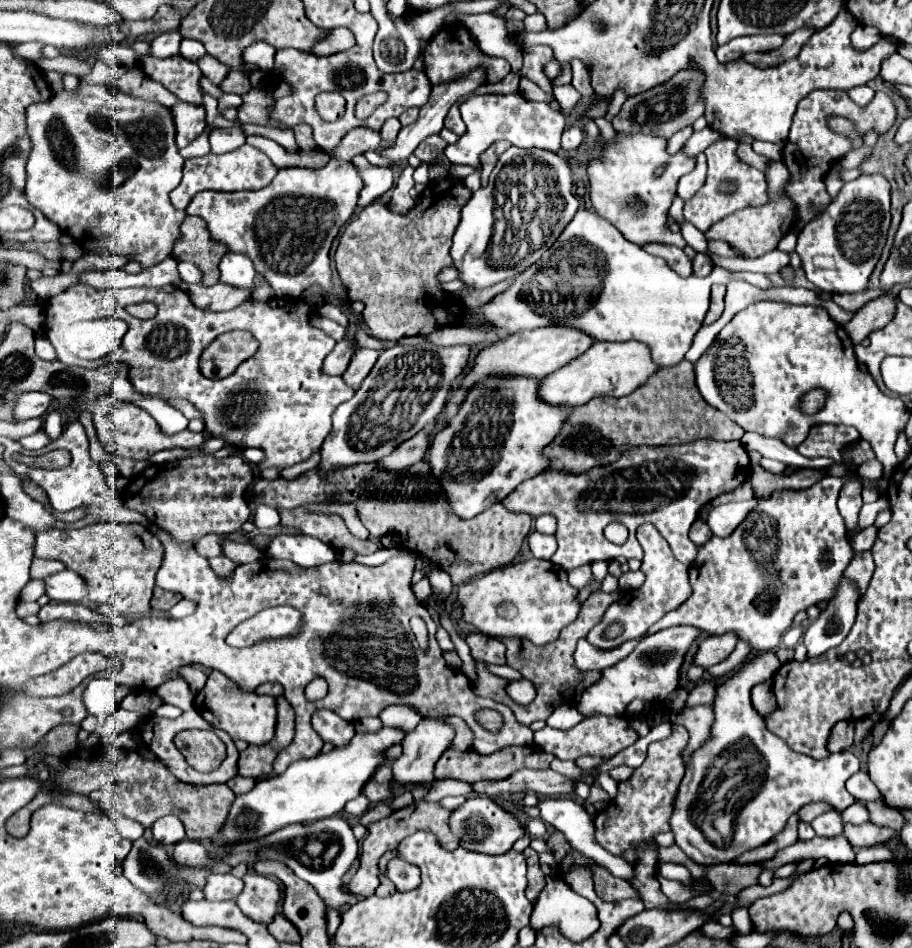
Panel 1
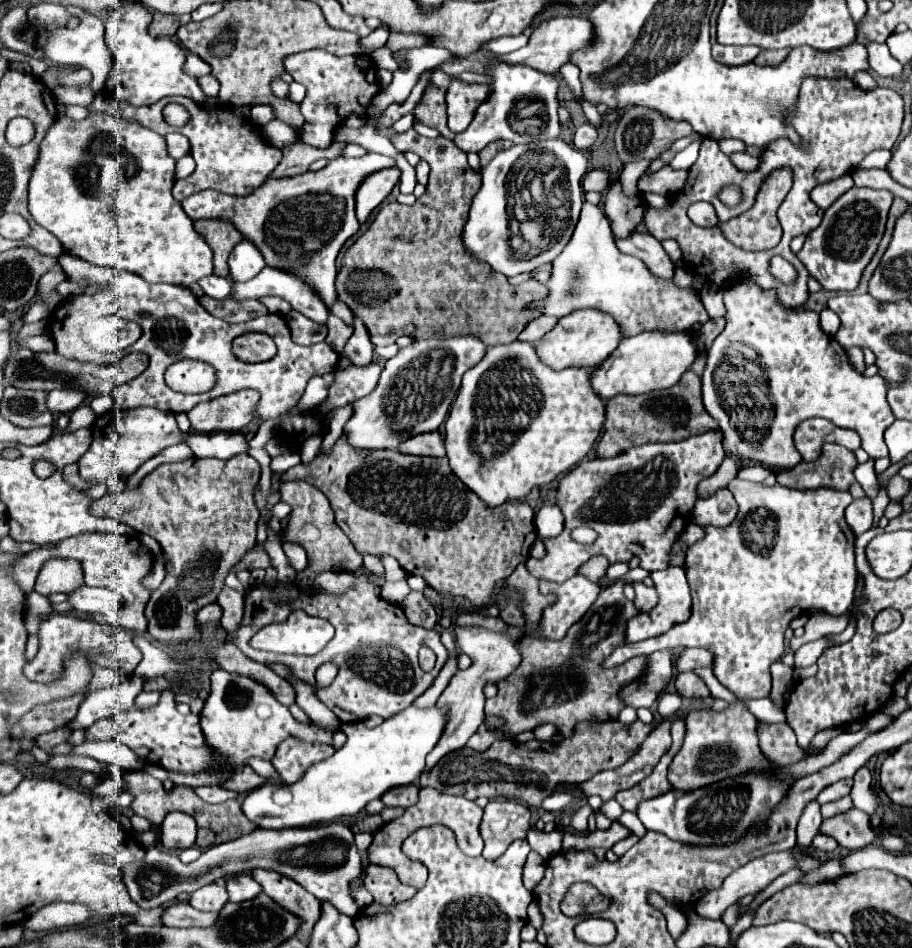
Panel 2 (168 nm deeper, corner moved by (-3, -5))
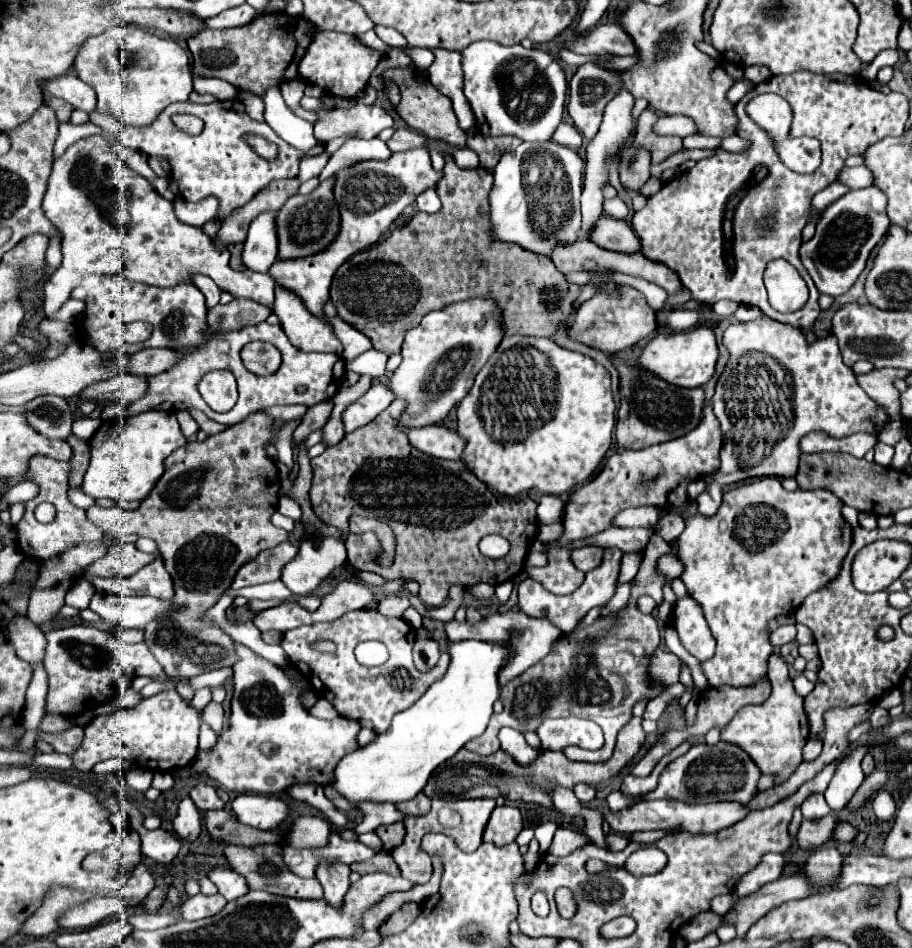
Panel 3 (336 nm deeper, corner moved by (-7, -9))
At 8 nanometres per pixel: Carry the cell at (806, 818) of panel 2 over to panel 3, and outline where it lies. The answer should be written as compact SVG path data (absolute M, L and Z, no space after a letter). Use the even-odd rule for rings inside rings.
M817 793L817 795L809 795L809 797L803 801L801 811L803 811L803 817L805 817L805 819L819 819L819 817L831 813L825 797L819 795L819 793Z

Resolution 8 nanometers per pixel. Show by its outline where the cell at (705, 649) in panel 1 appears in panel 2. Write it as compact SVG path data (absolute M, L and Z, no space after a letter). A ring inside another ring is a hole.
M695 647L695 649L685 649L677 661L677 669L679 671L693 671L697 667L713 667L713 653L703 649L703 647Z

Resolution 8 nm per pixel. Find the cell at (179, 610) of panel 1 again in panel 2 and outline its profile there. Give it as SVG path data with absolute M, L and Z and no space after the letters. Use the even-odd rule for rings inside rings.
M211 603L207 607L203 607L199 613L197 613L197 623L209 623L209 621L219 621L221 619L221 607L217 603Z

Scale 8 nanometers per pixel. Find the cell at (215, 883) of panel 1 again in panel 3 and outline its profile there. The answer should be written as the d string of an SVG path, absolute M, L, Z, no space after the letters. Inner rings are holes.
M195 895L191 899L185 899L179 907L181 911L181 919L183 921L197 921L197 919L205 919L205 917L211 917L215 913L219 913L223 907L225 907L225 897L221 895Z

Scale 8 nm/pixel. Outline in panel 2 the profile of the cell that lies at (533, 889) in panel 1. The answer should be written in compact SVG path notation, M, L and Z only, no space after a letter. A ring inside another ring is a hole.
M531 851L527 857L527 863L525 863L525 869L523 869L523 885L529 891L533 891L539 885L539 881L543 879L545 869L547 869L547 861L541 855Z

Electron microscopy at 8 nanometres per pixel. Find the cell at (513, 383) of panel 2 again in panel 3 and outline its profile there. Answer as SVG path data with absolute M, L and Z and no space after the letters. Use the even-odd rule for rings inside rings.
M507 335L501 345L497 347L497 351L491 355L491 359L487 361L487 365L477 373L475 383L471 387L471 391L467 393L467 397L459 403L457 407L457 421L459 421L459 435L465 437L467 447L463 451L461 461L485 483L489 485L489 489L507 495L507 497L517 497L523 491L529 489L537 489L541 493L549 493L549 495L563 495L571 489L575 489L577 485L585 483L595 469L599 467L599 463L603 461L605 453L609 451L611 443L613 443L613 427L615 427L615 401L613 401L613 393L611 393L611 375L609 371L597 363L593 357L565 349L561 345L557 345L553 339L545 339L545 337L527 337L527 335Z

